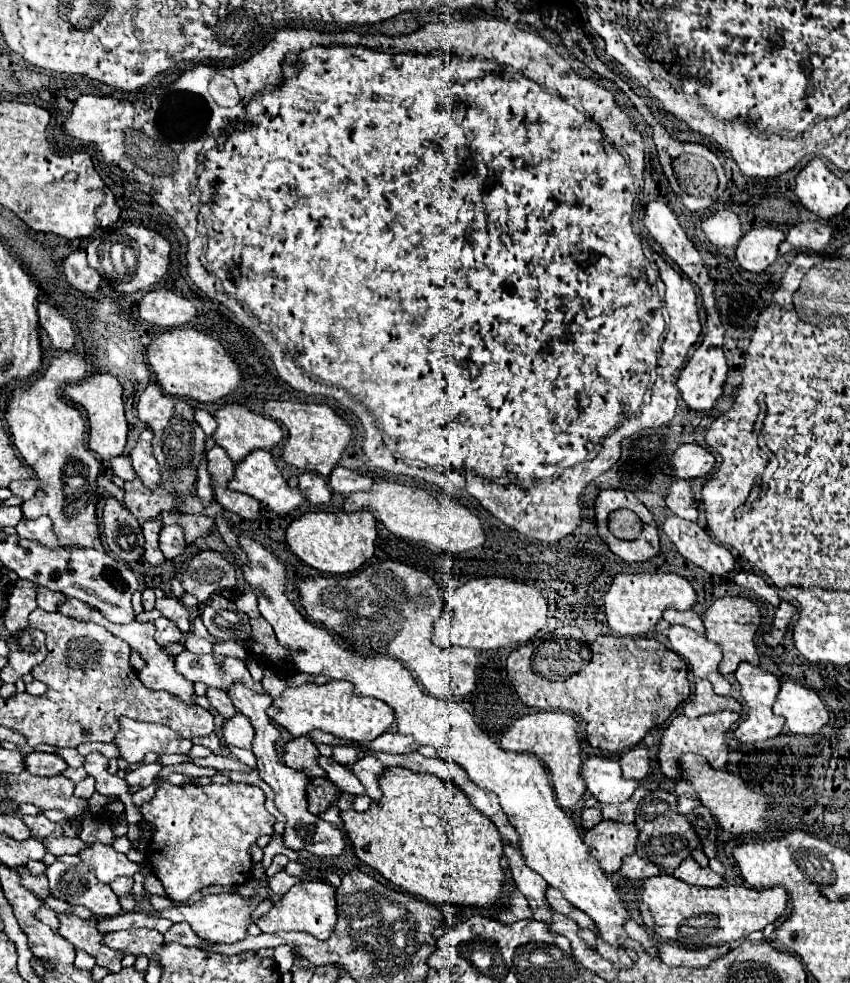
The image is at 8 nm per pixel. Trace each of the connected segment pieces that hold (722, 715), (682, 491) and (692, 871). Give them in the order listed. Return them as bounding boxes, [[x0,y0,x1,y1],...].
[[658,712,740,780],[666,480,700,522],[672,856,724,886]]

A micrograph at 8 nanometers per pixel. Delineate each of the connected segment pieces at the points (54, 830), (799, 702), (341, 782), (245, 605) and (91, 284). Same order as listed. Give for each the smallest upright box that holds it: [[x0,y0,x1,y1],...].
[[22,814,64,840],[774,682,830,736],[318,756,366,794],[234,592,260,618],[64,250,102,292]]

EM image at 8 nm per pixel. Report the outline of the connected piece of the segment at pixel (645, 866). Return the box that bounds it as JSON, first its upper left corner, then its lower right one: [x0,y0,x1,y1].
[620,854,662,880]

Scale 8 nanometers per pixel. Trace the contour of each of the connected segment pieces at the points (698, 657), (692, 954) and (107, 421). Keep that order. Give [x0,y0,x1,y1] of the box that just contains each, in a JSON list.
[[668,626,730,696],[656,940,726,966],[64,374,128,460]]

